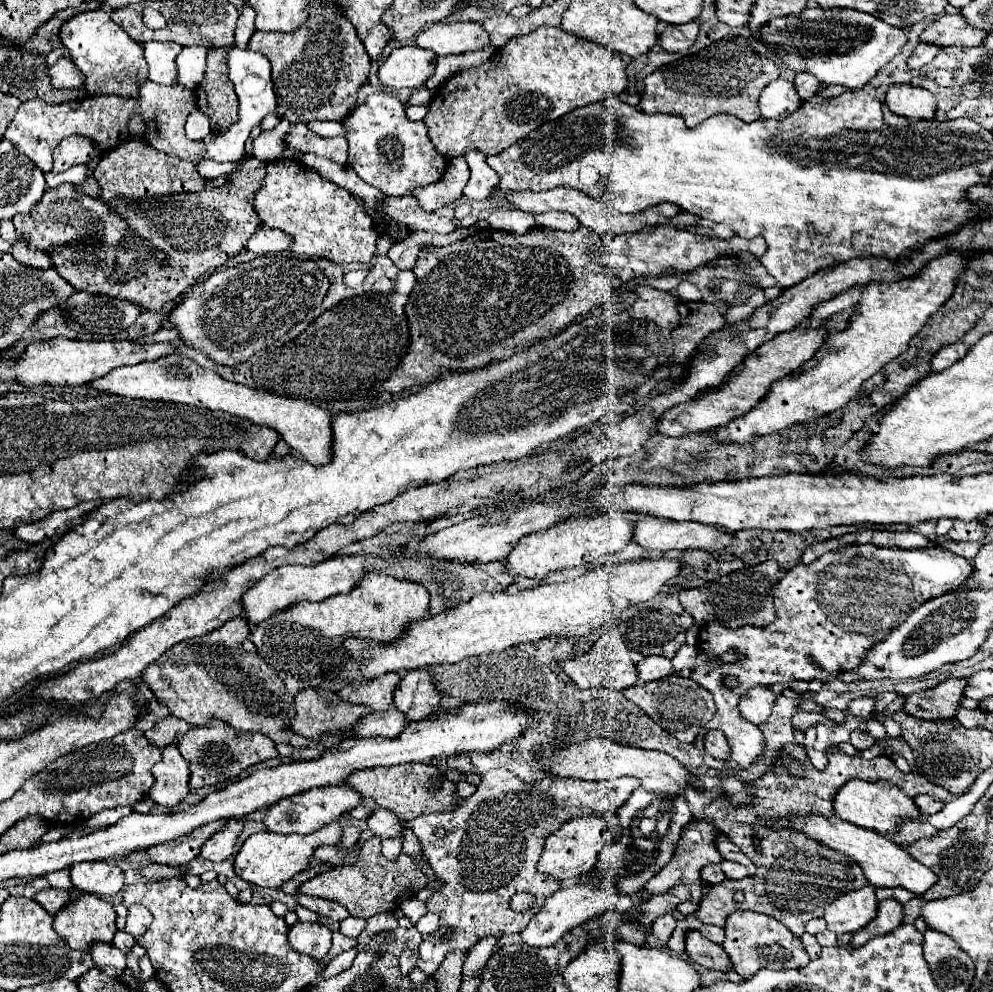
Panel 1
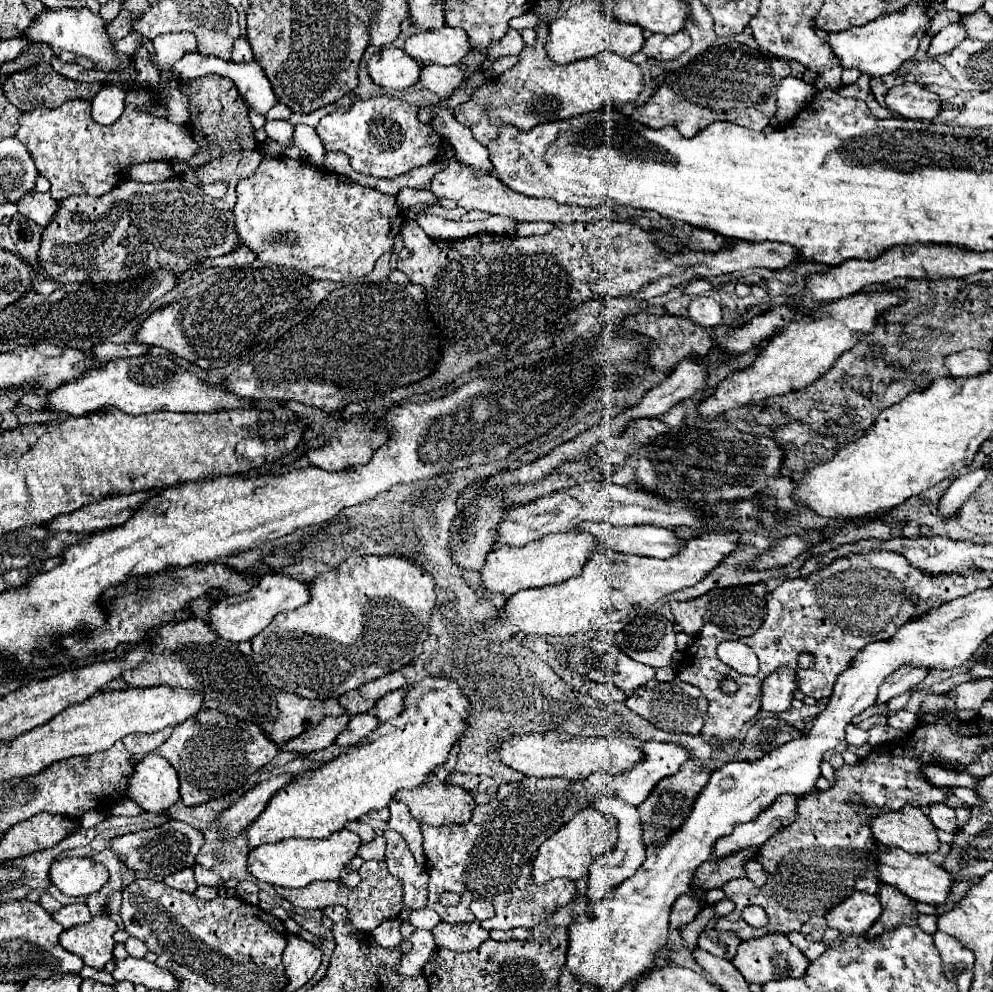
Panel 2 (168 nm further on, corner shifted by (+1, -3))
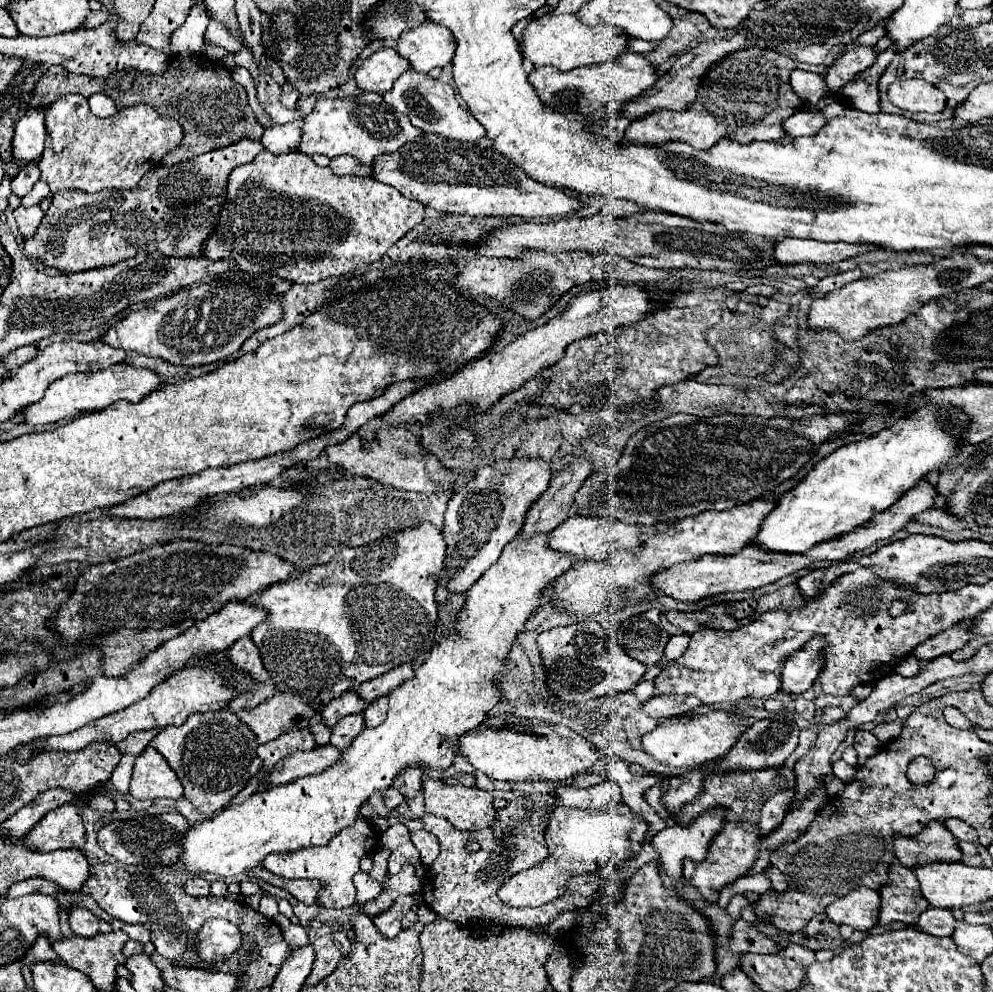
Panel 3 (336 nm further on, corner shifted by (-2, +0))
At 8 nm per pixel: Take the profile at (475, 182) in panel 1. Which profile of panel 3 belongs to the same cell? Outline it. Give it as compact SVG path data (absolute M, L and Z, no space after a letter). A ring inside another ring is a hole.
M409 69L407 73L403 73L393 87L383 95L385 103L391 105L395 111L405 113L411 123L419 129L423 129L425 133L437 133L445 139L453 139L453 141L463 141L463 143L473 143L477 145L483 137L485 137L485 129L483 125L467 111L459 105L459 101L455 99L455 91L451 85L445 85L437 79L431 79L429 75L417 73L415 69Z

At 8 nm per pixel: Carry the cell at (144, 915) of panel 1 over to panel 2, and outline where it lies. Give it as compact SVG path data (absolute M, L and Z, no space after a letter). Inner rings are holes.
M128 938L126 950L128 950L128 954L130 954L132 958L138 958L138 960L142 960L142 958L146 956L146 952L148 952L146 944L144 944L142 940L138 940L138 938Z

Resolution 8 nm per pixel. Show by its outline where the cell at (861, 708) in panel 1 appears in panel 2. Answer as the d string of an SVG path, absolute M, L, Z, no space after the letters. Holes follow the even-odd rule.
M910 664L902 666L892 676L888 676L888 680L884 680L884 684L880 686L880 692L878 692L878 702L884 704L884 702L892 700L894 696L900 696L900 694L912 690L926 678L926 674L928 674L928 668L916 668Z

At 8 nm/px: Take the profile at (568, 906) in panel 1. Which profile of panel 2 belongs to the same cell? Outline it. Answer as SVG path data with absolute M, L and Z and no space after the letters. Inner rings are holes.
M596 796L592 802L590 808L596 808L606 812L606 814L614 814L620 822L620 828L618 828L618 844L612 852L596 858L590 866L590 876L588 876L588 894L586 894L586 902L596 902L596 900L602 900L612 888L616 888L618 884L622 884L626 878L634 876L634 872L642 866L644 858L646 858L646 846L644 846L644 840L642 840L642 818L638 814L638 810L616 798L616 796Z

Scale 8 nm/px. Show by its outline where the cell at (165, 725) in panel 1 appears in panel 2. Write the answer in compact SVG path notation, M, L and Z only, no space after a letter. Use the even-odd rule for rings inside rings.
M164 728L158 732L150 732L150 734L132 734L126 736L122 742L126 746L126 750L130 754L150 754L152 750L156 750L160 744L164 744L164 740L172 734L172 728Z

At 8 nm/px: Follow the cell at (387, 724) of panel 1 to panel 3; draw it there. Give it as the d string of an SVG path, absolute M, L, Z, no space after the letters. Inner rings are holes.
M361 713L347 715L331 731L331 745L337 749L345 749L353 741L353 737L357 737L357 733L361 733L363 729L365 729L365 719Z

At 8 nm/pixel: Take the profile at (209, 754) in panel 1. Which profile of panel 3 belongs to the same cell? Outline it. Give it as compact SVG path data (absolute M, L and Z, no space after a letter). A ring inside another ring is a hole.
M241 695L235 697L227 707L209 713L195 713L179 727L167 727L157 733L157 737L149 743L149 747L157 749L169 767L177 773L185 787L185 797L193 803L193 807L211 817L215 811L229 805L229 801L247 785L251 777L255 777L263 765L255 749L259 743L255 741L255 733L239 721L237 711L249 709Z

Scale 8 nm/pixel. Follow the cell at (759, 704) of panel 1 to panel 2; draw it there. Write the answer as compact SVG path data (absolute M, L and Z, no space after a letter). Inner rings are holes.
M778 668L764 680L762 692L762 710L770 714L780 714L790 708L798 684L796 684L796 670L792 668Z

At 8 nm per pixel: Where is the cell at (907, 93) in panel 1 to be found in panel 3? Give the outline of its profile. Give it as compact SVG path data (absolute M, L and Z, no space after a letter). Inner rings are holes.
M905 79L889 85L889 101L903 111L941 113L945 109L945 95L935 85L923 79Z

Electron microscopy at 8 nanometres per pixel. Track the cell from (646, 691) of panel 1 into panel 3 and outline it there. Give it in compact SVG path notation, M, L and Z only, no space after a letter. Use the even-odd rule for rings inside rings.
M655 695L647 703L641 705L641 711L655 719L673 719L677 715L695 711L695 701L697 701L697 697L691 697L691 701L687 701L685 695L683 697L681 695L677 695L677 697Z

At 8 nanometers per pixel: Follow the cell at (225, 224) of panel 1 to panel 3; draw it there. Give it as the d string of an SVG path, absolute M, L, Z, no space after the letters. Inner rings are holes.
M237 141L229 147L203 153L195 159L181 161L179 165L167 169L163 165L151 169L137 187L127 191L99 191L87 195L83 191L59 191L53 195L53 203L45 213L37 233L25 241L25 253L61 273L71 271L87 271L103 265L115 265L119 261L127 261L137 253L151 253L159 251L169 257L181 259L199 259L203 255L203 243L215 231L219 223L219 213L223 209L223 201L227 199L227 181L235 167L251 163L263 145L259 141Z

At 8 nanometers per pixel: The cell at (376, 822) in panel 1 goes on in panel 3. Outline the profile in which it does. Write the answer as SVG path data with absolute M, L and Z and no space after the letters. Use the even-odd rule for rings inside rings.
M417 767L417 769L407 769L407 771L403 771L403 773L395 779L393 787L395 787L399 793L403 793L403 797L405 797L407 803L421 791L421 775L423 775L423 769Z

